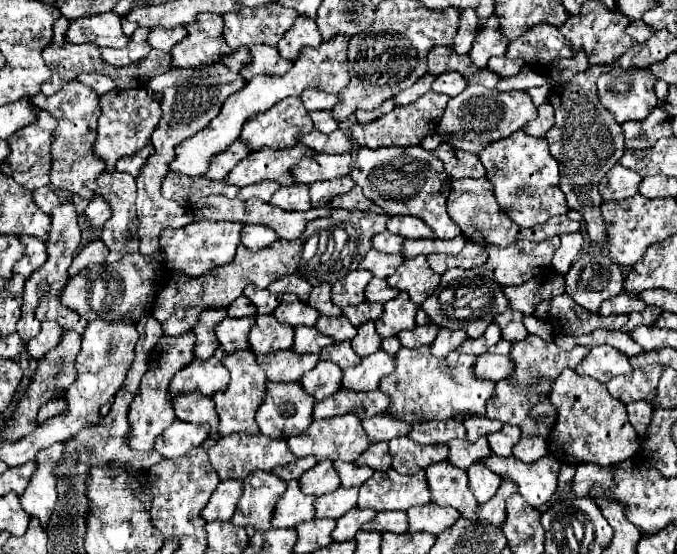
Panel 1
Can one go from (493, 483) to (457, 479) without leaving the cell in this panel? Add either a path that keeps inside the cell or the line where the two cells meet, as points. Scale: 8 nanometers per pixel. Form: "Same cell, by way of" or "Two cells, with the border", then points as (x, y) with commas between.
Two cells, with the border (466, 470), (468, 475), (469, 487), (471, 488), (473, 495), (476, 497), (478, 504)

